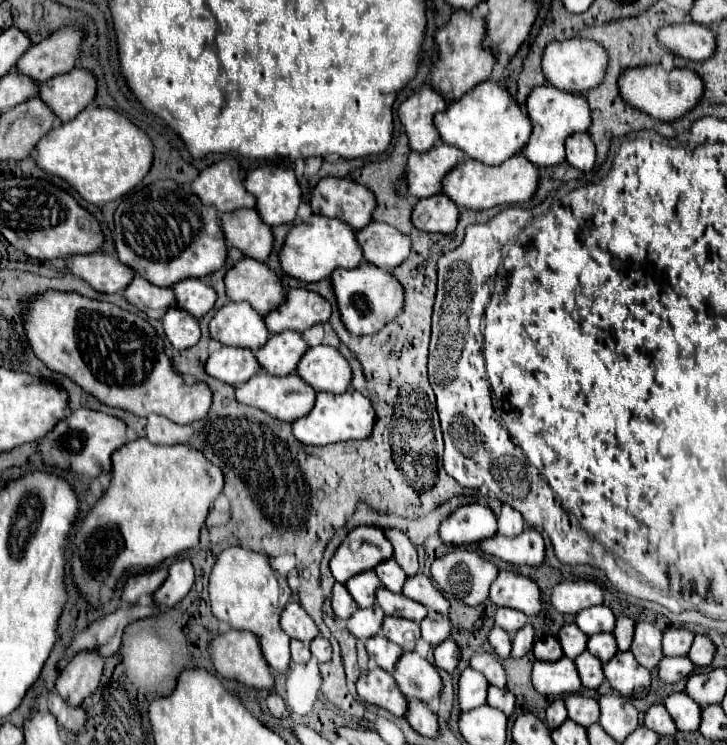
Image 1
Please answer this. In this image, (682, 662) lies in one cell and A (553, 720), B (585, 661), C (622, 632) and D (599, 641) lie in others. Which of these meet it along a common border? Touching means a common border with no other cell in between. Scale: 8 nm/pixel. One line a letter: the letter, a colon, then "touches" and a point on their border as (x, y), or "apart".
A: apart
B: apart
C: apart
D: apart

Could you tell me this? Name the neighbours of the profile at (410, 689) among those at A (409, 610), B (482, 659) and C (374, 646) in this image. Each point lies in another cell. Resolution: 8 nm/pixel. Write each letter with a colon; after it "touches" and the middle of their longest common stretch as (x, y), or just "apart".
A: apart
B: apart
C: touches (397, 661)

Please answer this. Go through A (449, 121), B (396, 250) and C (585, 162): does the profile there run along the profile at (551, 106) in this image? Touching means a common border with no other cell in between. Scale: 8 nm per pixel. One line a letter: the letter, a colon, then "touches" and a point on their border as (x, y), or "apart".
A: touches (533, 126)
B: apart
C: touches (567, 138)

